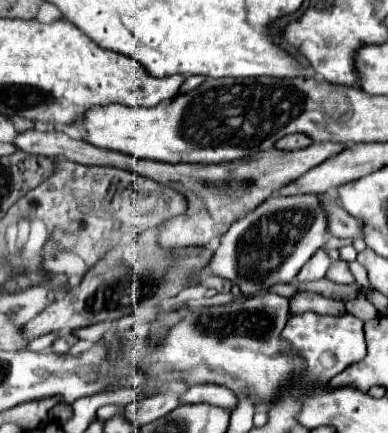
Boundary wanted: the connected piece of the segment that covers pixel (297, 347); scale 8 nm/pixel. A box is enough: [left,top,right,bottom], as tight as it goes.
[281,312,365,382]

